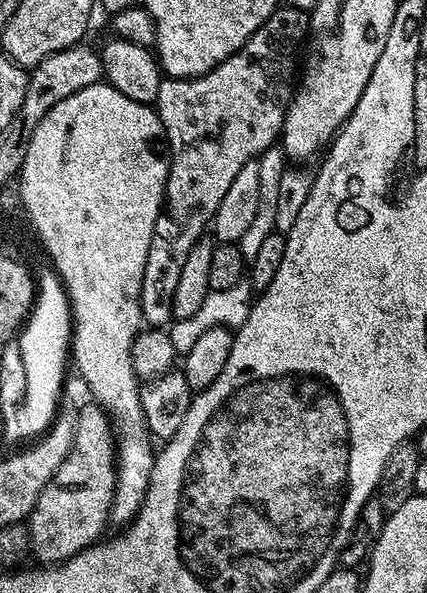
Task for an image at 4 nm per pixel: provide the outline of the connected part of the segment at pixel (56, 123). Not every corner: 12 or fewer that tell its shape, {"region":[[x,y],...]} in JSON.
{"region":[[107,83],[54,103],[18,174],[111,418],[111,524],[153,438],[132,362],[172,158]]}

